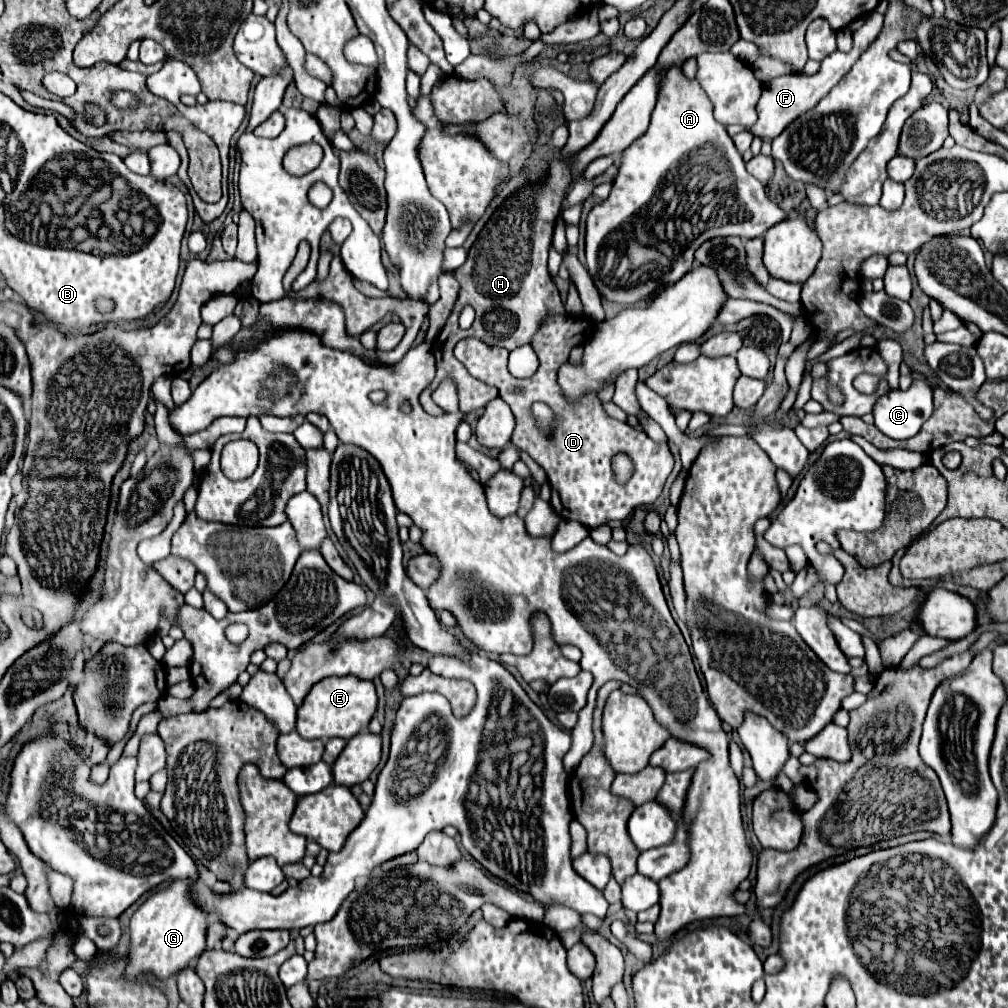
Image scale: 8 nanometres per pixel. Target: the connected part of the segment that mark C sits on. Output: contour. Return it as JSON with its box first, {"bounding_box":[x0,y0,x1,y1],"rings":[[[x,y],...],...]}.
{"bounding_box":[872,380,934,440],"rings":[[[914,380],[908,390],[898,388],[880,396],[872,410],[874,426],[896,440],[916,436],[934,412],[932,390],[934,386],[928,380]]]}

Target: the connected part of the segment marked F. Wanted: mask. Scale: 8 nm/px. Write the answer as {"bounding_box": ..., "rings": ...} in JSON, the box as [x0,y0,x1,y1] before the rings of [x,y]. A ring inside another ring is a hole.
{"bounding_box":[752,12,882,138],"rings":[[[872,12],[866,20],[866,24],[862,28],[858,28],[854,32],[854,46],[848,54],[844,52],[834,52],[832,56],[826,56],[822,60],[820,70],[814,76],[802,76],[802,74],[786,74],[786,76],[778,76],[770,82],[764,84],[762,96],[758,100],[760,106],[760,118],[756,120],[756,124],[752,126],[752,134],[754,136],[768,136],[768,138],[776,138],[778,134],[782,134],[782,130],[794,122],[796,118],[800,118],[802,114],[806,114],[810,108],[814,108],[838,82],[840,78],[852,68],[852,64],[860,58],[860,54],[870,46],[870,42],[874,42],[874,38],[880,34],[882,30],[882,14]]]}

